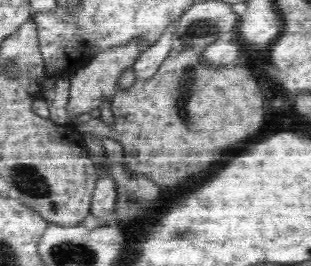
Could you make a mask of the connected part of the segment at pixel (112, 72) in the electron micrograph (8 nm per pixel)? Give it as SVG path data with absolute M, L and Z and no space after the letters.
M140 37L130 39L125 45L106 47L101 50L90 62L80 67L72 76L71 88L69 89L69 100L66 106L67 114L75 124L75 119L86 112L89 113L93 108L99 108L103 100L111 102L113 96L120 90L117 87L117 79L121 72L132 67L137 61L140 52L144 50L143 42Z

